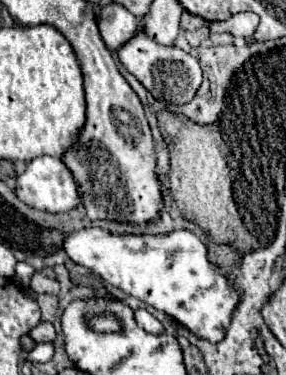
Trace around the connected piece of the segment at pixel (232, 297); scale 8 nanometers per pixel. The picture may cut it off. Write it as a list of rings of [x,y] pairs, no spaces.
[[[90,227],[68,235],[64,251],[74,263],[98,273],[106,283],[142,299],[196,337],[212,343],[224,339],[232,313],[240,303],[242,293],[230,285],[226,275],[216,271],[216,265],[208,259],[206,245],[188,229],[176,229],[164,235],[134,235]]]

